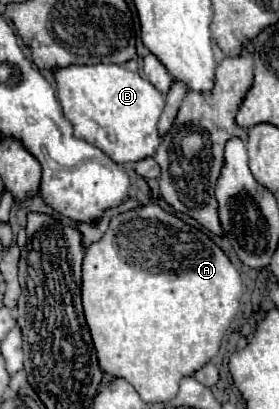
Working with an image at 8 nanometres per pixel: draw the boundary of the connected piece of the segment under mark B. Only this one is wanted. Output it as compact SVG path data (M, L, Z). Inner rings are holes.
M112 63L112 65L70 65L70 67L58 67L58 69L54 69L52 73L54 73L54 79L56 79L58 99L60 99L60 103L62 103L64 115L66 115L66 119L68 119L68 121L72 123L72 127L74 127L74 137L80 137L80 139L96 145L98 149L102 149L102 151L104 151L112 161L116 161L116 163L130 163L130 161L134 163L134 161L146 159L146 157L150 157L150 155L156 153L156 149L158 149L158 145L160 145L160 137L158 137L156 125L158 125L158 119L160 119L160 113L162 113L162 107L164 107L164 95L162 95L148 79L144 79L144 77L138 75L138 73L128 71L128 69L122 67L122 65L114 65L114 63Z

